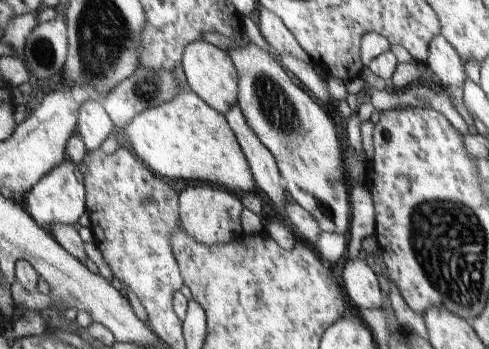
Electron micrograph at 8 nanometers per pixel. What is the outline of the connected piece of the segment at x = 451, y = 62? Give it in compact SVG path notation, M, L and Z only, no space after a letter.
M440 33L435 35L429 43L429 55L424 68L441 90L449 85L462 87L463 61Z

